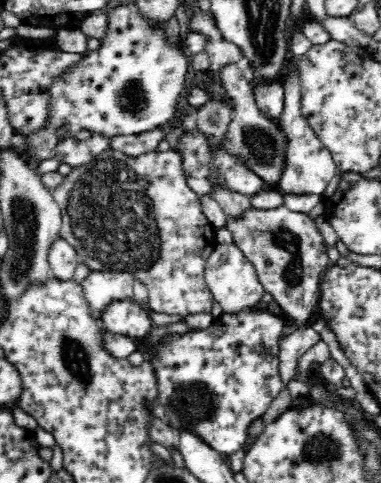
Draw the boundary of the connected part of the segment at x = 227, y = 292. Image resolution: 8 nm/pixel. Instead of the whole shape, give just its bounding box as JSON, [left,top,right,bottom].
[204,243,266,313]

